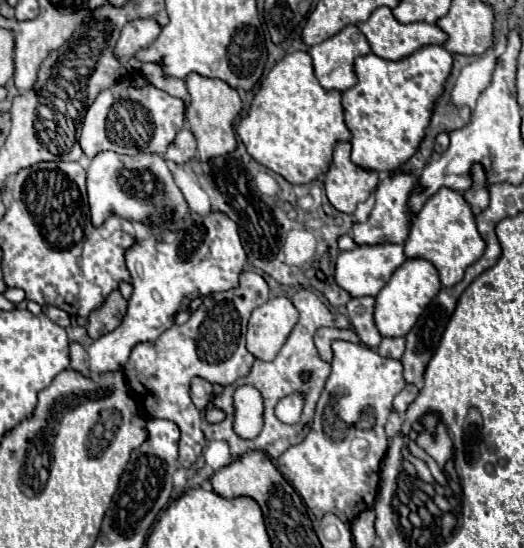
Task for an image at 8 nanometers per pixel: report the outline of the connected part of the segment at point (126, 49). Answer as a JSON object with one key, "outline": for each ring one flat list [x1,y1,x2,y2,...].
{"outline":[[153,18,133,20,121,30,121,38,115,44,115,58,125,60,147,48,161,32,161,26]]}

